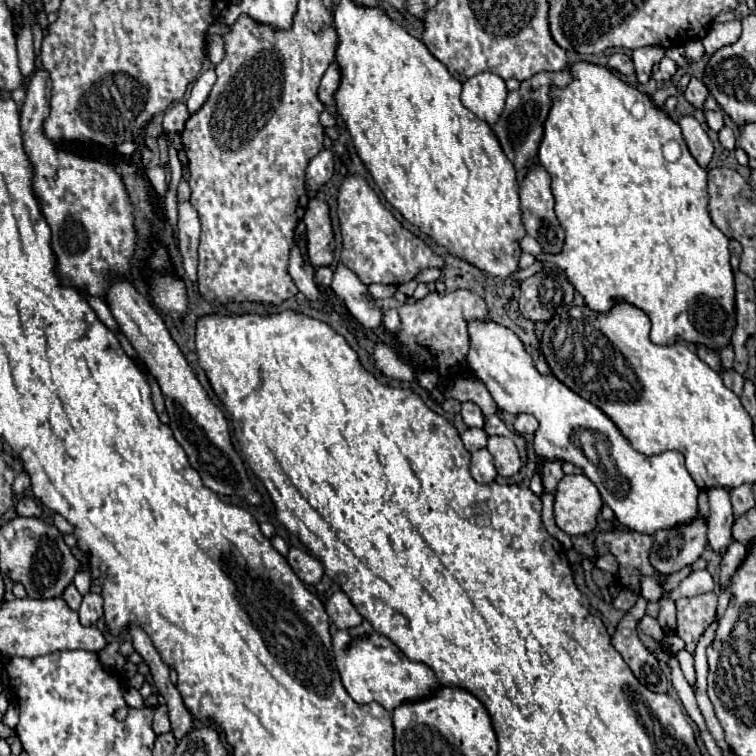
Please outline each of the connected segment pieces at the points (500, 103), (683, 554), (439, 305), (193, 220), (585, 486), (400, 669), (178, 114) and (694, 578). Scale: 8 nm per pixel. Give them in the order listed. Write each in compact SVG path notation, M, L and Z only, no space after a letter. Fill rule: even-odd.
M482 72L462 84L462 104L478 118L494 124L506 102L506 84L492 72Z
M698 514L692 522L674 526L672 530L658 530L654 534L654 548L650 562L662 574L672 574L688 564L694 564L706 548L706 520Z
M454 290L446 294L430 292L426 298L418 302L406 302L398 312L402 318L402 330L396 336L398 342L410 352L412 364L428 360L428 366L436 368L442 374L440 384L446 384L448 374L452 374L458 366L466 364L466 352L470 348L466 320L488 320L484 300L468 290Z
M176 198L178 204L178 238L180 252L184 256L184 270L188 280L196 286L196 268L198 268L198 240L200 240L200 220L196 210L188 200Z
M570 474L558 482L554 492L554 518L556 526L568 536L594 530L600 508L600 492L584 474Z
M366 620L360 626L338 630L332 636L332 642L342 684L358 704L378 700L386 710L394 710L398 704L402 704L402 700L418 700L418 696L426 696L430 688L438 688L436 676L426 664L400 658L398 646L392 644L384 634L376 632Z
M180 100L180 102L172 104L172 106L166 110L162 128L164 128L164 130L170 130L170 132L182 132L182 128L184 128L184 124L186 124L188 118L190 118L190 114L188 114L186 102Z
M694 570L674 590L664 590L662 596L670 598L670 600L678 600L684 596L698 596L698 594L710 592L712 586L714 586L714 582L712 582L712 576L708 570Z

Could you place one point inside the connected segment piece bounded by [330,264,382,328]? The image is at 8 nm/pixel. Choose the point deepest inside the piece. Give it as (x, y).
(346, 285)

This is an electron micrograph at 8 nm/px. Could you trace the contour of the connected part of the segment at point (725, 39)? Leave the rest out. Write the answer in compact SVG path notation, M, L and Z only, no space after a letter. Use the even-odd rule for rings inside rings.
M732 20L726 24L714 24L712 30L702 38L702 44L706 48L706 54L714 54L718 48L734 44L742 34L742 22L740 20Z

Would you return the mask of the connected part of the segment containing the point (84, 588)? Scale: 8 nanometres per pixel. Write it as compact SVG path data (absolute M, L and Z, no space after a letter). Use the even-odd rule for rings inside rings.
M78 571L74 577L73 583L81 595L88 593L92 586L90 571Z

